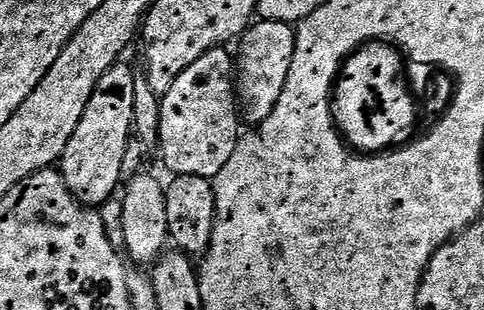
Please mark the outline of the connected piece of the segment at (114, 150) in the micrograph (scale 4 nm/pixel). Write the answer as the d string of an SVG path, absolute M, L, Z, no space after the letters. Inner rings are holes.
M116 64L110 71L106 71L106 75L102 75L94 95L90 95L90 103L82 115L82 123L78 123L78 131L74 131L70 143L66 145L66 151L58 162L58 168L60 174L64 177L66 187L70 187L72 194L85 207L101 207L100 205L106 204L115 195L116 188L118 188L118 193L122 185L122 163L126 159L128 142L133 140L134 137L135 79L137 77L137 74L132 71L131 67L124 64Z

